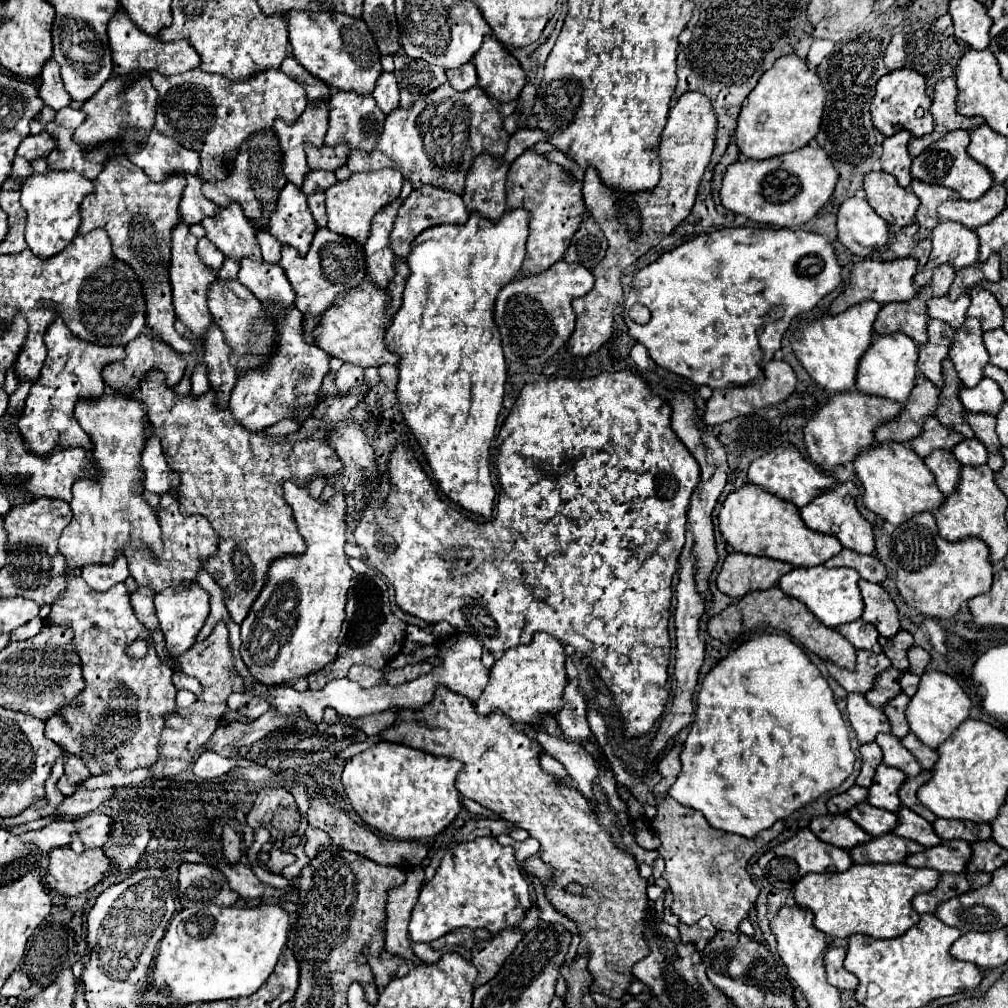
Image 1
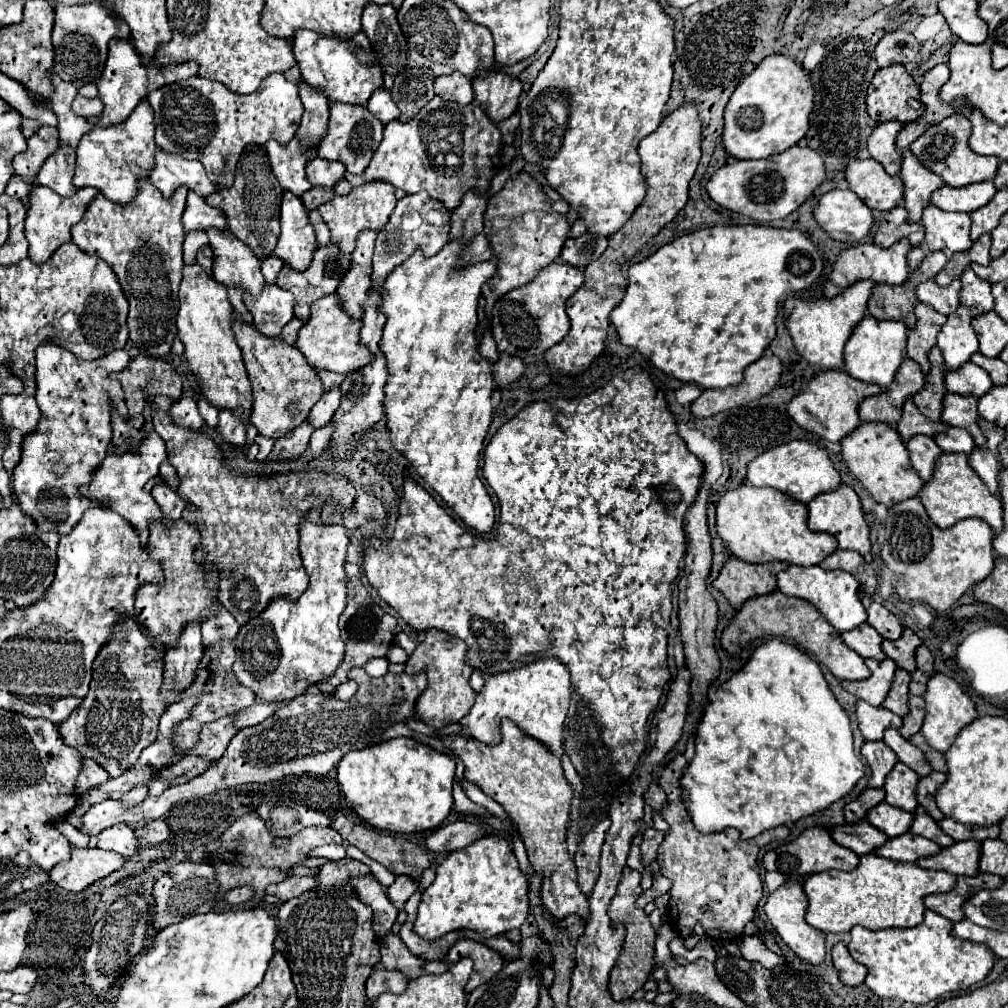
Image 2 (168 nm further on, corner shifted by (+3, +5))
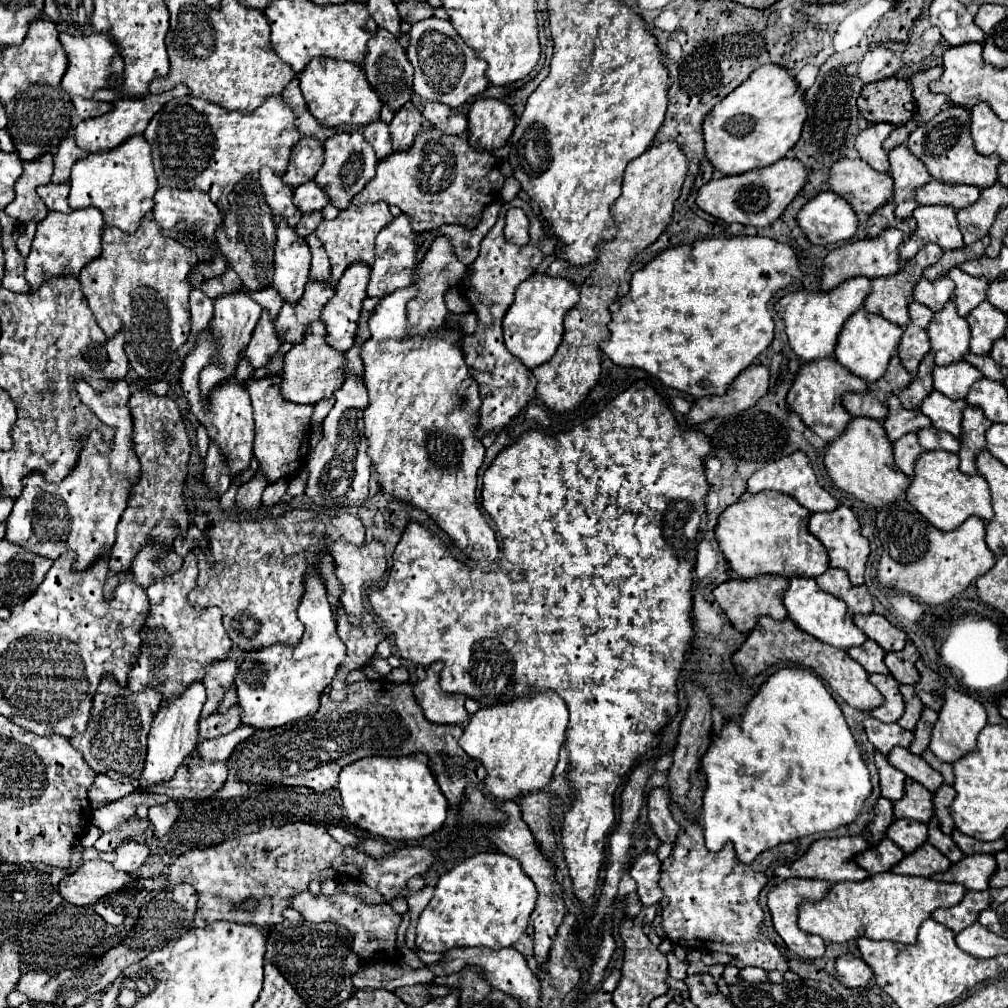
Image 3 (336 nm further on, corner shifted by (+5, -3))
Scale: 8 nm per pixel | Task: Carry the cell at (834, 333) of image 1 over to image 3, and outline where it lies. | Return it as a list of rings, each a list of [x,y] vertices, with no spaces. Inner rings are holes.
[[[850,278],[850,280],[842,282],[842,286],[836,286],[836,290],[830,290],[830,292],[802,290],[802,292],[786,294],[775,305],[775,308],[786,324],[790,348],[804,362],[832,356],[844,322],[862,306],[862,302],[866,300],[868,294],[870,294],[870,280],[868,278]]]

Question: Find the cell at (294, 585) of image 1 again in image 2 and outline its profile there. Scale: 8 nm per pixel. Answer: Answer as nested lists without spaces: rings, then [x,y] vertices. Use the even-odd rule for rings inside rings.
[[[304,516],[298,524],[298,532],[302,564],[310,576],[308,588],[298,600],[286,596],[272,598],[256,618],[240,628],[234,640],[238,652],[234,674],[238,682],[268,702],[300,696],[308,686],[332,674],[344,658],[338,618],[348,600],[344,570],[348,530],[340,524],[314,524]]]

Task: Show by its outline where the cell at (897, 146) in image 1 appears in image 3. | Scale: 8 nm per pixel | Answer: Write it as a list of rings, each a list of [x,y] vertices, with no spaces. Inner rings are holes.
[[[888,122],[870,124],[854,140],[854,148],[858,150],[860,158],[866,160],[878,172],[888,172],[890,164],[888,164],[888,154],[882,148],[882,142],[890,136],[892,130],[894,130],[894,126],[890,126]]]

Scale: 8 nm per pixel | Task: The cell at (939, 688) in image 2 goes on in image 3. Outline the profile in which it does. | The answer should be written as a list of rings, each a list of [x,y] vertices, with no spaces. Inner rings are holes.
[[[946,688],[944,692],[944,706],[940,710],[938,722],[932,730],[932,742],[930,742],[930,750],[948,764],[954,764],[956,760],[960,760],[962,756],[974,752],[976,748],[976,738],[980,734],[980,730],[986,726],[986,710],[984,706],[974,700],[972,696],[960,692],[960,690],[952,690]]]

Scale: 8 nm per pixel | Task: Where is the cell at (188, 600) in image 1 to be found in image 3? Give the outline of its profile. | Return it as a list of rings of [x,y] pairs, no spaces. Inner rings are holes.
[[[196,682],[194,686],[190,686],[190,690],[186,690],[186,694],[182,694],[182,698],[174,698],[170,706],[166,706],[166,702],[162,704],[160,712],[154,718],[154,726],[148,738],[148,754],[146,754],[146,762],[144,762],[144,770],[140,778],[140,788],[144,792],[148,792],[150,786],[172,780],[176,770],[184,762],[184,758],[196,748],[198,722],[200,722],[200,712],[204,702],[206,702],[206,690],[200,682]]]

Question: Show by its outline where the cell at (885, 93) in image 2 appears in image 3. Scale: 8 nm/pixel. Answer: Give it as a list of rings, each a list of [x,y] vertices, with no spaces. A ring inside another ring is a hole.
[[[884,78],[866,84],[858,96],[858,108],[872,124],[890,122],[894,126],[902,126],[902,122],[914,114],[910,84],[898,78]]]

